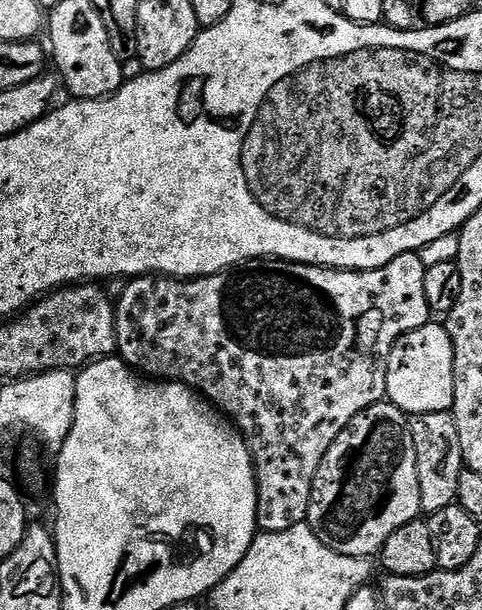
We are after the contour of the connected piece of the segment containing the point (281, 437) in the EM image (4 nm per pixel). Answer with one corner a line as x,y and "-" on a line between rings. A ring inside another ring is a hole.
419,252
403,253
398,255
390,263
386,263
377,269
325,269
323,265
299,265
293,261
278,261
275,259
261,259
251,263
245,263
235,269
226,269
222,273
215,273
209,277
194,277
191,279
181,279
178,277
162,277
159,275
149,275
146,277
138,277
129,280
126,291
122,297
115,302
116,306
116,353
121,361
127,363
131,369
136,370
137,374
143,375
149,379
163,379
165,381
181,381
184,385
189,385
191,389
199,391
207,400
211,401
233,425
236,426
238,432
244,437
244,442
250,447
252,452
252,461
256,465
256,486
258,487
258,511
256,512
256,524
260,533
281,533
282,531
290,531
290,527
305,524
308,520
308,508
310,507
310,495
314,487
314,478
318,475
318,467
322,463
322,459
326,455
326,451
330,451
330,447
334,443
334,439
338,439
338,435
342,435
342,431
347,427
353,419
362,411
366,411
370,407
374,407
379,401
385,400
388,396
386,391
386,367
388,366
388,356
394,347
394,343
398,343
400,337
405,337
410,331
414,331
418,327
429,324
430,318
433,316
430,307
426,303
426,267
422,263

